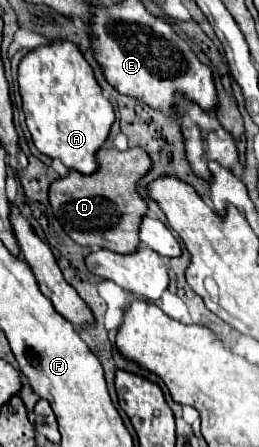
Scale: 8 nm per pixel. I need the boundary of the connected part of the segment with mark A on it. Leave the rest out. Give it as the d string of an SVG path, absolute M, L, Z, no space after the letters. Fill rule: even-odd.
M54 40L30 50L18 64L18 86L34 146L50 158L60 158L70 170L92 174L96 170L94 154L108 138L114 110L102 96L94 70L78 46L66 40Z

